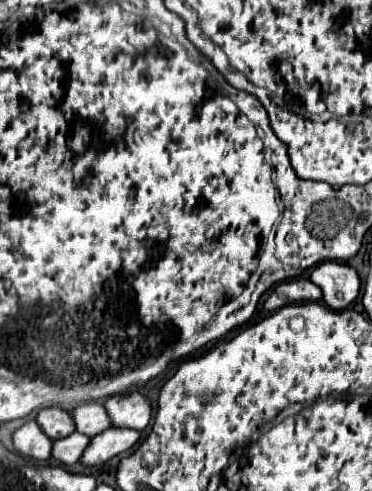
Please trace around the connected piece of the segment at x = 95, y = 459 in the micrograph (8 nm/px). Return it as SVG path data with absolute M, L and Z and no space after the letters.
M108 428L94 438L90 438L90 444L86 446L80 464L84 466L96 466L104 464L116 454L122 454L130 450L140 440L140 432L128 430L128 428Z

